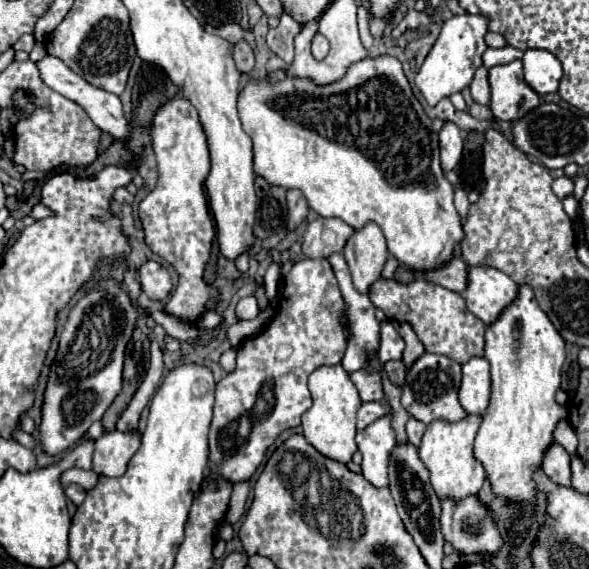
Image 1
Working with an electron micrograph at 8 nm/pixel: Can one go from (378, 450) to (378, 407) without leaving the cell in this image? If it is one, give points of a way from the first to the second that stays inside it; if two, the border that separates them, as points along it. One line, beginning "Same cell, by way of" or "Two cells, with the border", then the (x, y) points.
Two cells, with the border (356, 431), (365, 430), (365, 428), (367, 428), (369, 424), (372, 424), (377, 418), (384, 416), (384, 413), (391, 412)

